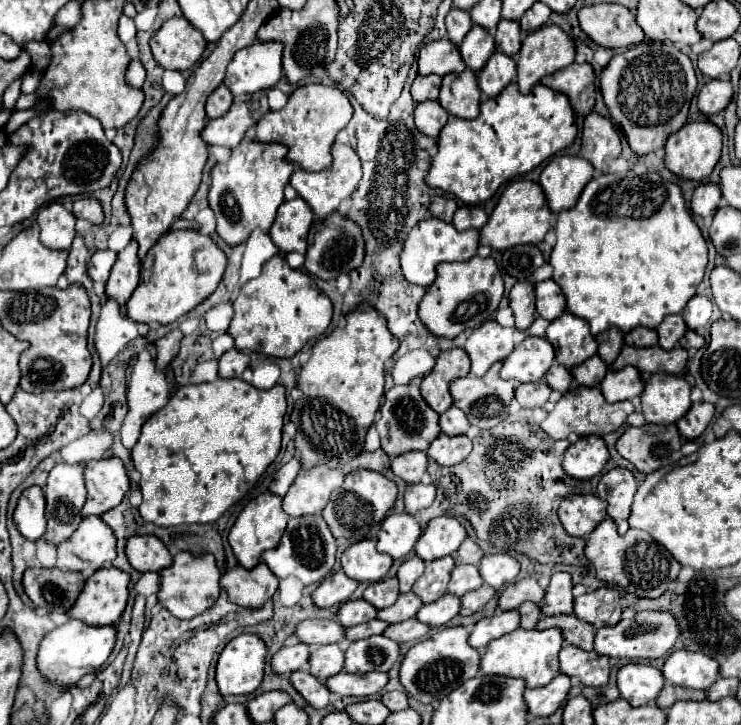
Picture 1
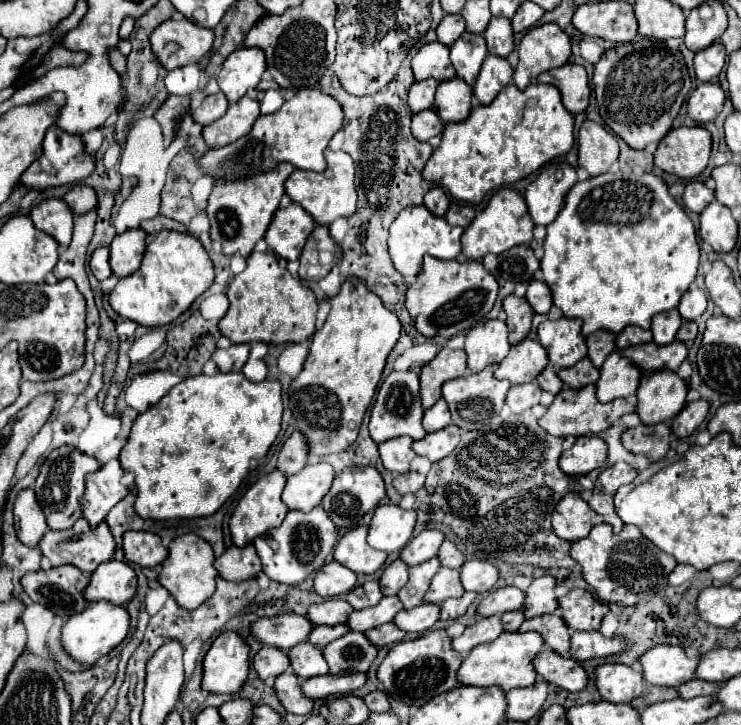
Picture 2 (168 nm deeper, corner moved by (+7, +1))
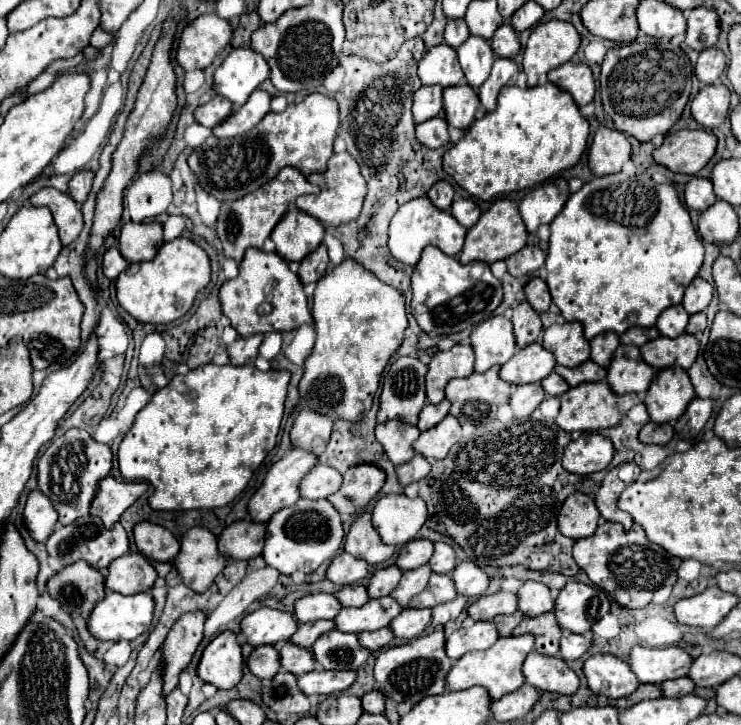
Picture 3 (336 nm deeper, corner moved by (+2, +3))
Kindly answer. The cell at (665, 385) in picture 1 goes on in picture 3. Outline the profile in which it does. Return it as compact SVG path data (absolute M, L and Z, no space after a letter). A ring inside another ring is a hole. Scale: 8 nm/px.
M671 366L657 372L651 388L647 390L645 406L651 422L675 424L693 398L695 392L689 374L677 366Z

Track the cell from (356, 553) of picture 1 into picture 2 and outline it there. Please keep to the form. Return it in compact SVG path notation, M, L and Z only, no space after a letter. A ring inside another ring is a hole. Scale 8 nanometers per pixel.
M364 526L346 532L334 550L334 560L356 574L374 574L376 570L380 570L388 554L374 550L366 542L366 534L368 534L368 528Z

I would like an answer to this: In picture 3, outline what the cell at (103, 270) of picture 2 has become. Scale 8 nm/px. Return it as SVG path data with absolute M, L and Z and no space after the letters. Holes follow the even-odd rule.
M111 246L105 254L103 254L103 272L109 280L115 280L125 268L129 266L129 262L121 256L117 246Z

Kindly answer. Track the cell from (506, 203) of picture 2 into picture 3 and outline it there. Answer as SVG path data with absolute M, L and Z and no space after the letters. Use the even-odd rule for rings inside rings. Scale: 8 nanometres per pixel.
M501 198L485 214L481 214L481 218L477 220L477 224L473 224L473 228L467 230L465 246L459 254L459 262L469 264L469 262L479 260L479 262L493 264L497 260L505 260L507 256L515 254L525 244L527 244L527 230L525 230L525 224L523 224L519 212L517 212L517 206L511 200Z

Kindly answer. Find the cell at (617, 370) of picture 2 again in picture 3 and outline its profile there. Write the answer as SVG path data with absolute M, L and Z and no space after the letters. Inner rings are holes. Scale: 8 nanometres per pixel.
M619 346L613 354L611 366L607 368L607 384L617 394L647 392L655 368L645 364L637 346Z

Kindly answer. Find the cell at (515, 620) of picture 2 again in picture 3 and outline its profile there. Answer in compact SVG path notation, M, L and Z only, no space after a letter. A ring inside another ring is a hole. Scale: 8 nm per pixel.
M517 610L517 612L511 614L511 616L497 616L493 622L495 622L495 626L497 626L499 636L511 636L513 628L519 626L521 620L523 620L523 614Z

